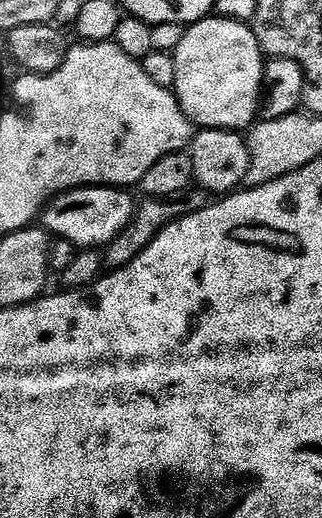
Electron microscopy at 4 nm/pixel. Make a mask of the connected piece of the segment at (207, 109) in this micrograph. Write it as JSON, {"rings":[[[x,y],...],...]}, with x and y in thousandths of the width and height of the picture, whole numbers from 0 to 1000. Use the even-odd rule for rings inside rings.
{"rings":[[[674,31],[630,35],[627,41],[578,52],[571,77],[559,77],[534,102],[547,124],[547,162],[534,180],[606,245],[764,255],[792,241],[814,203],[814,156],[826,120],[789,60],[767,44],[724,42],[717,35]]]}

